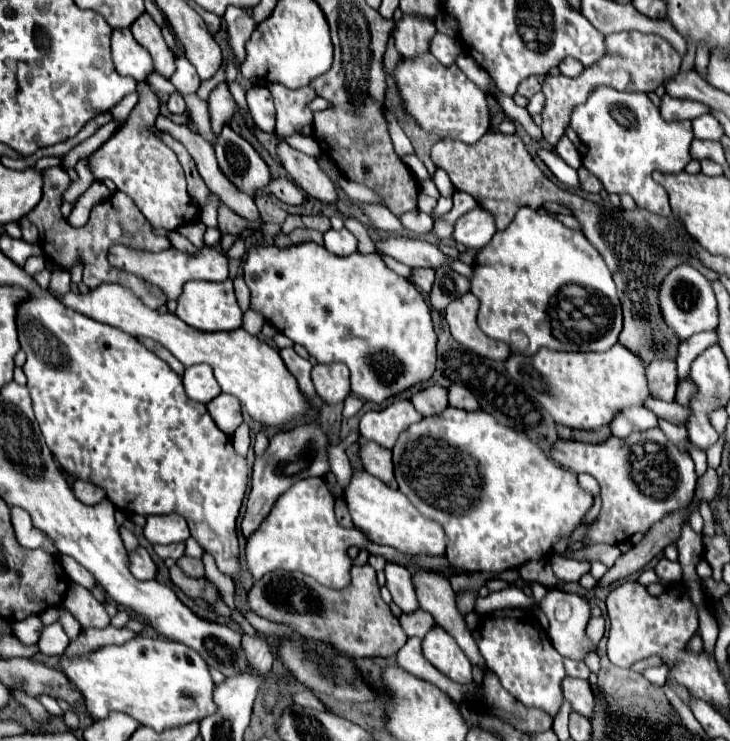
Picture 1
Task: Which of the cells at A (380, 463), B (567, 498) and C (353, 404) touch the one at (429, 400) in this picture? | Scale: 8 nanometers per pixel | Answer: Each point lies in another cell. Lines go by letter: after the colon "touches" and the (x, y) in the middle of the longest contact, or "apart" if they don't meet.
A: apart
B: touches (436, 414)
C: apart

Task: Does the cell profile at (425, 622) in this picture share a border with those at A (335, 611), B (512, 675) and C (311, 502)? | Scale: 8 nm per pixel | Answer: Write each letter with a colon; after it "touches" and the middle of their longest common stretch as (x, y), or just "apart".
A: touches (401, 628)
B: apart
C: apart

